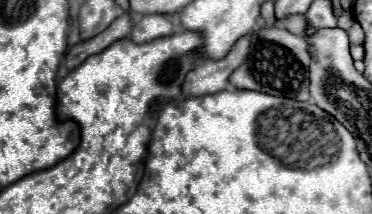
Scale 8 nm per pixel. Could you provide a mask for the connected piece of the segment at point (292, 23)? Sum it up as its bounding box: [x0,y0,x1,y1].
[284,16,306,36]

